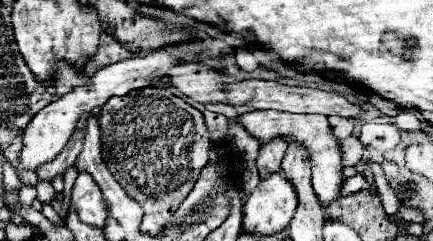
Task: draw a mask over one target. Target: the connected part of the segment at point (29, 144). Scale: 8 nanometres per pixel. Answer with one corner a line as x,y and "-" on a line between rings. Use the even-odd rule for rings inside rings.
140,55
140,57
134,57
134,59
124,59
124,61
118,61
118,63
112,63
104,69
100,69
92,77
92,85
78,87
64,97
54,97
56,101
52,101
48,107
38,111
32,117
32,121
28,123
28,127
24,129
24,133
22,133
24,147
18,155
18,167
36,171
42,163
54,159
66,147
70,135
74,133
74,127
76,127
80,115
84,115
86,111
92,111
96,107
102,107
106,103
106,99
112,97
112,95
128,95
134,89
142,89
142,87
150,85
150,75
154,75
154,73
162,75
162,71
170,71
170,67
174,67
174,63
178,63
178,59
172,57
172,55
160,57
160,59
152,59
148,55
144,55
144,57

